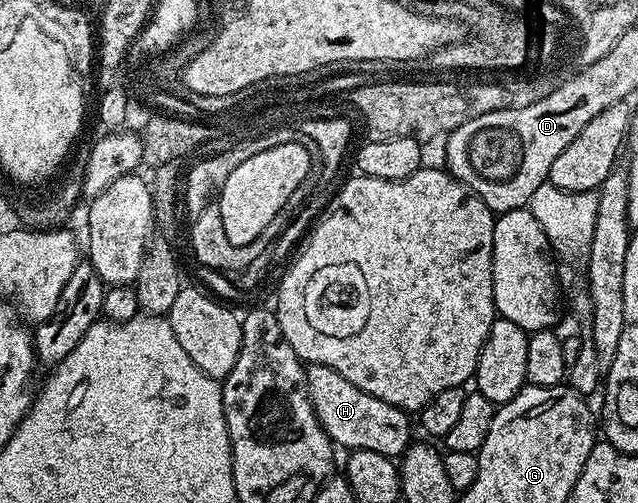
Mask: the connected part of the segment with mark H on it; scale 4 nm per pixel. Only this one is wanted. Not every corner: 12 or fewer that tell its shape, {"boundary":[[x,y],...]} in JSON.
{"boundary":[[308,364],[308,396],[344,450],[399,458],[409,413]]}

